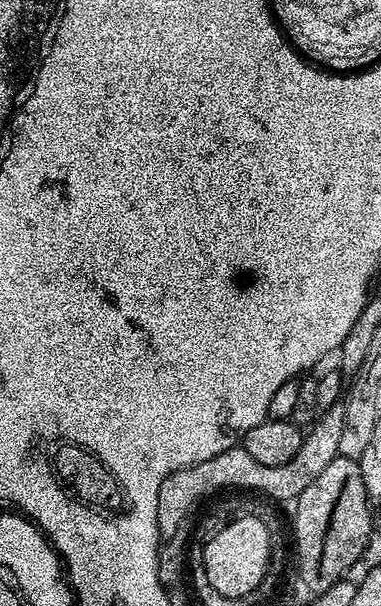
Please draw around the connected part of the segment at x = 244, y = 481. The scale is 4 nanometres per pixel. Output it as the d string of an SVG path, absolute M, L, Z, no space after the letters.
M342 401L335 403L333 406L324 409L312 423L312 426L306 431L301 449L297 450L297 454L280 466L266 466L257 461L253 454L249 454L241 444L238 444L234 452L229 452L229 456L221 456L219 460L207 462L205 472L211 476L213 480L211 484L217 491L225 490L225 488L243 488L245 490L259 490L265 495L275 500L294 501L296 497L305 490L309 483L317 478L321 471L325 470L329 462L338 456L342 427L345 424L345 410Z

